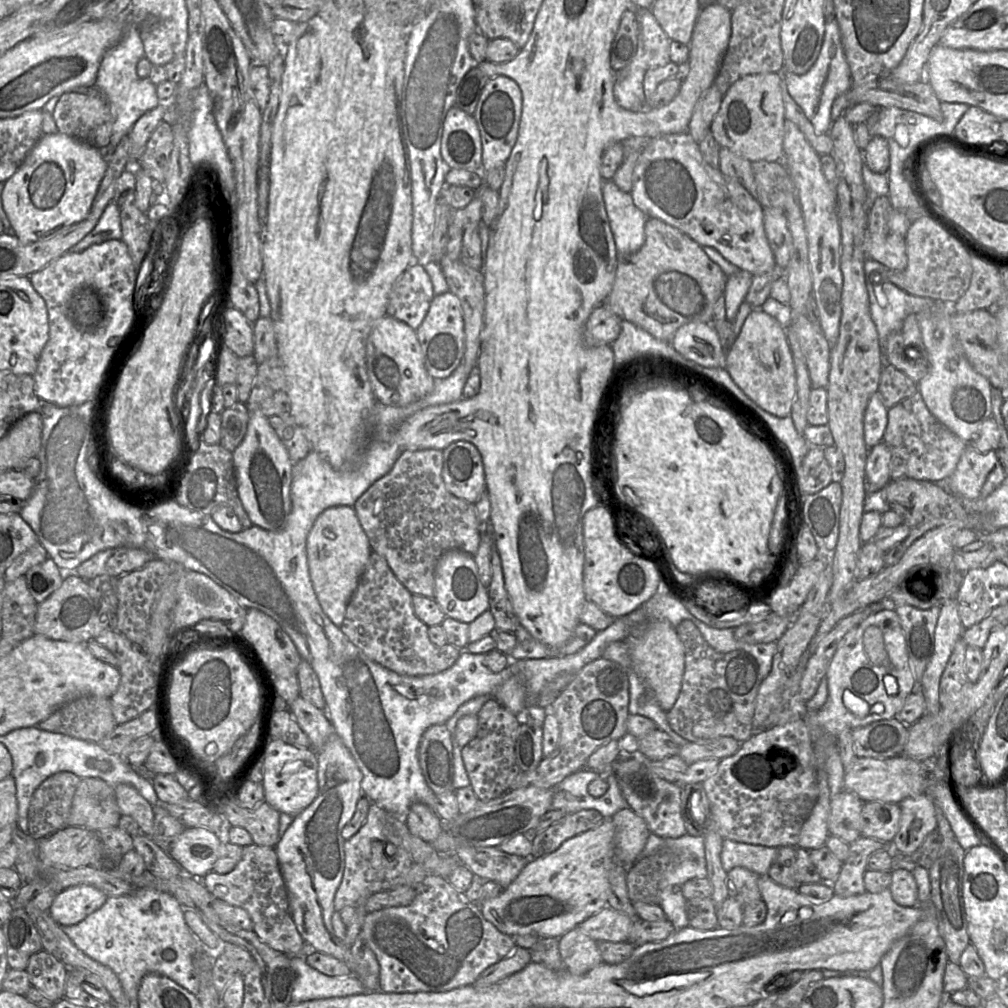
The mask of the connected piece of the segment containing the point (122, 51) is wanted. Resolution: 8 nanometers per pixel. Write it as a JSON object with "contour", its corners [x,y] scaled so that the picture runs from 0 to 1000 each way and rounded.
{"contour":[[[128,21],[119,41],[102,55],[94,80],[95,88],[101,92],[111,108],[110,144],[117,144],[141,114],[159,103],[155,85],[147,77],[141,78],[135,72],[136,63],[141,58],[144,58],[142,42],[136,28]]]}

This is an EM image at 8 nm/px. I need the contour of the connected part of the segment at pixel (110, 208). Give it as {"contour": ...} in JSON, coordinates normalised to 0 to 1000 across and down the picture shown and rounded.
{"contour":[[[110,200],[103,208],[95,224],[80,239],[72,244],[68,250],[79,251],[93,242],[107,238],[120,238],[119,209],[115,201]]]}

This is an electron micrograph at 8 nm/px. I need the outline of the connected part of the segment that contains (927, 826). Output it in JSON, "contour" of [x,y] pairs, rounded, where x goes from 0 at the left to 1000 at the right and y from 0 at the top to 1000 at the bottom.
{"contour":[[[915,787],[897,793],[892,800],[894,803],[892,822],[884,837],[895,848],[903,849],[915,837],[920,828],[930,822],[929,799],[921,788]]]}

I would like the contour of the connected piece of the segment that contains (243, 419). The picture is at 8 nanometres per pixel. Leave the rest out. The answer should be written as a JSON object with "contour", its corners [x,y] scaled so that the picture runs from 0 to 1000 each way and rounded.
{"contour":[[[235,398],[230,404],[219,409],[219,432],[217,440],[228,448],[241,438],[248,416],[244,401]]]}

